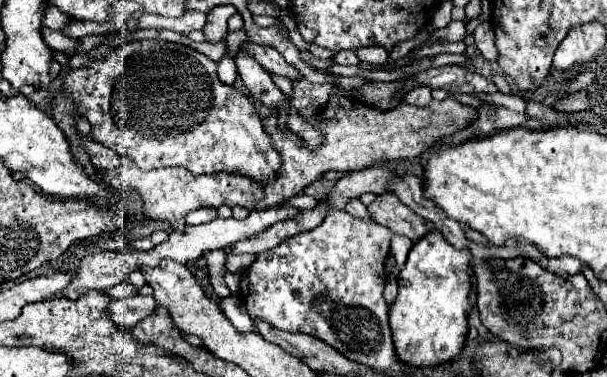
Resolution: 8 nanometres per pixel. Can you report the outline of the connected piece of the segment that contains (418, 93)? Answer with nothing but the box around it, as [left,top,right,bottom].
[403,85,431,107]

